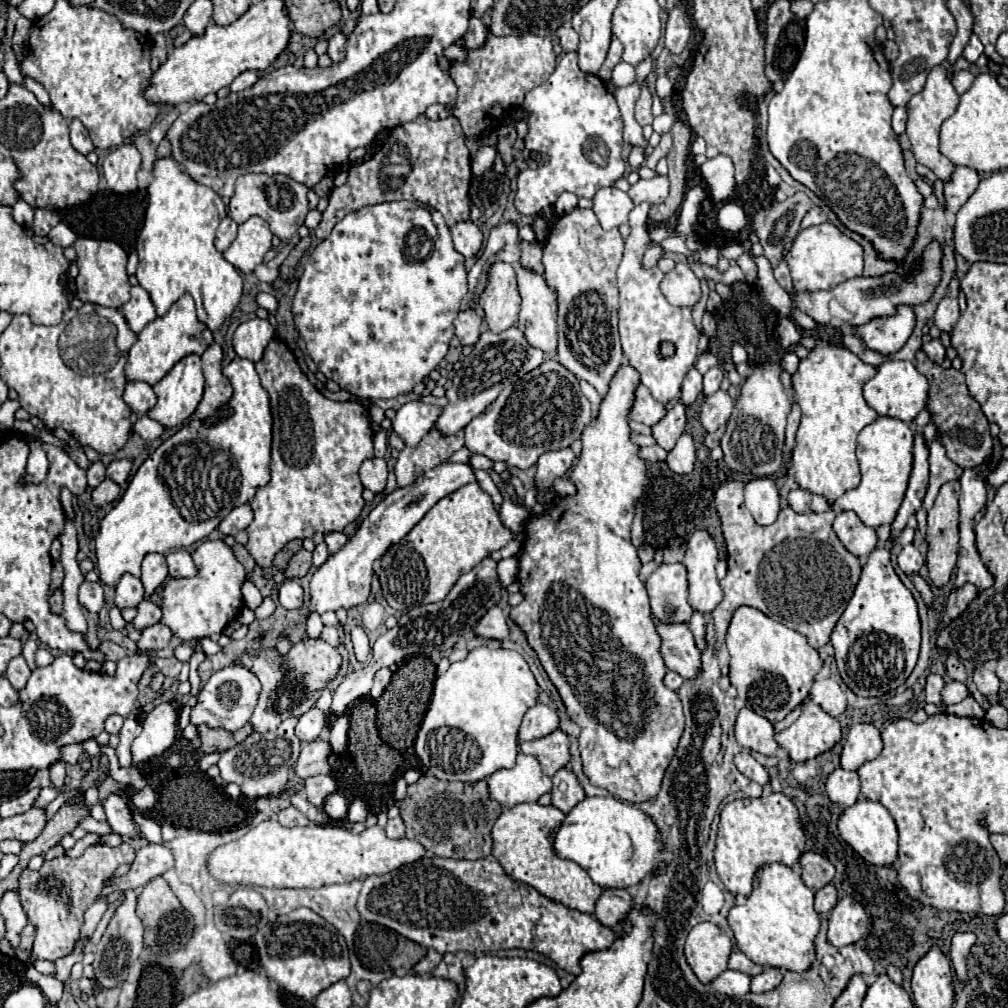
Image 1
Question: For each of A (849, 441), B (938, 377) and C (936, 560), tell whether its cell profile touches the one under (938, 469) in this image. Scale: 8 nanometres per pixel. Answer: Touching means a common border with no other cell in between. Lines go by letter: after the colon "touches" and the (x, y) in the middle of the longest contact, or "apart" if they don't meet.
A: apart
B: touches (947, 455)
C: touches (939, 490)

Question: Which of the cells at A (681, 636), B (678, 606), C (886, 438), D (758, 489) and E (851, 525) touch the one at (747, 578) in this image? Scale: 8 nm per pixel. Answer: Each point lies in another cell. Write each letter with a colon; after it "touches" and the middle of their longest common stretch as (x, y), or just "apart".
A: apart
B: apart
C: touches (810, 511)
D: touches (751, 513)
E: touches (839, 539)

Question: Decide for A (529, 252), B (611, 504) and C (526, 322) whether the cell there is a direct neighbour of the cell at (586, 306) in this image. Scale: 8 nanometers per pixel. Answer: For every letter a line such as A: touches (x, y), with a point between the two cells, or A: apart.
A: touches (541, 260)
B: touches (611, 378)
C: touches (556, 311)

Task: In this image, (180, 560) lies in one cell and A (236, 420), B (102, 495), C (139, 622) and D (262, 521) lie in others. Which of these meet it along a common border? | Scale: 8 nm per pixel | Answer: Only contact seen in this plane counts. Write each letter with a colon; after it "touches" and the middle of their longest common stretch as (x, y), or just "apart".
A: touches (174, 549)
B: apart
C: apart
D: apart

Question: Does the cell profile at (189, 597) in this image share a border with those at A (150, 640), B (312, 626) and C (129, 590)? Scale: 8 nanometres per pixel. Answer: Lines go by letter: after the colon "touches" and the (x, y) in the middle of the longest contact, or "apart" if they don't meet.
A: touches (167, 627)
B: apart
C: apart

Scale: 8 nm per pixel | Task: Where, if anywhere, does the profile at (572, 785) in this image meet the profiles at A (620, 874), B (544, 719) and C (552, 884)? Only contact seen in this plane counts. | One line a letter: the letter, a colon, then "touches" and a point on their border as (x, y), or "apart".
A: touches (575, 805)
B: apart
C: touches (558, 809)

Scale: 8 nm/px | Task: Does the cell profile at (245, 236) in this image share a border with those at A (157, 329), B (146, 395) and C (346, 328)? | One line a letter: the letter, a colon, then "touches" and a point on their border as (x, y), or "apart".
A: apart
B: apart
C: apart

